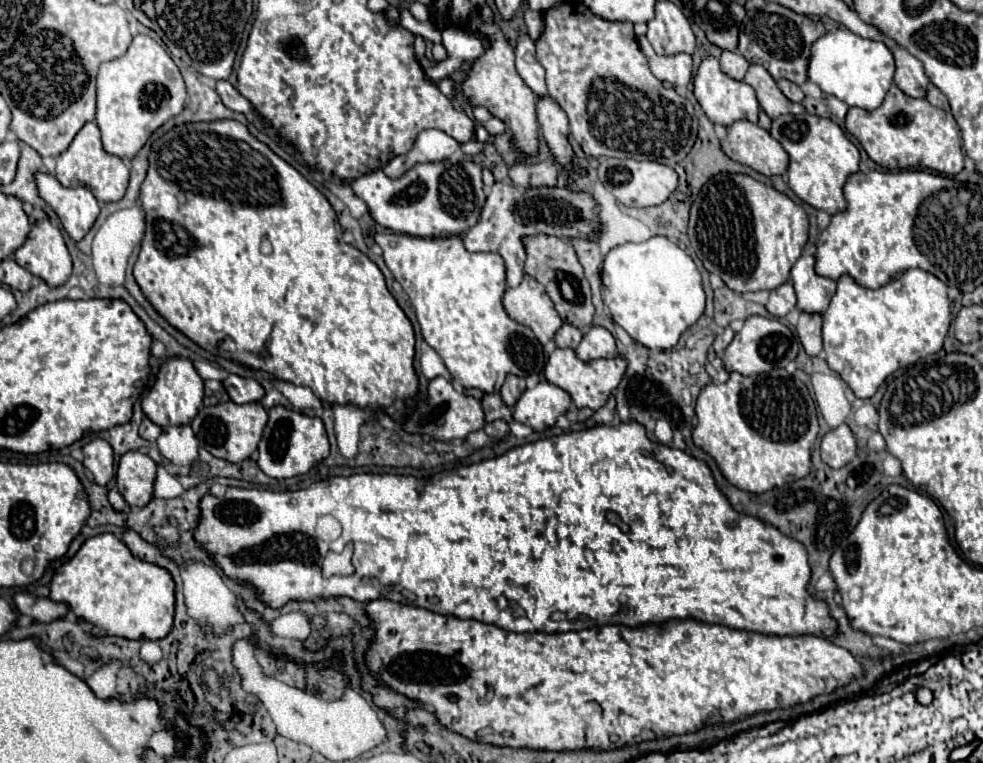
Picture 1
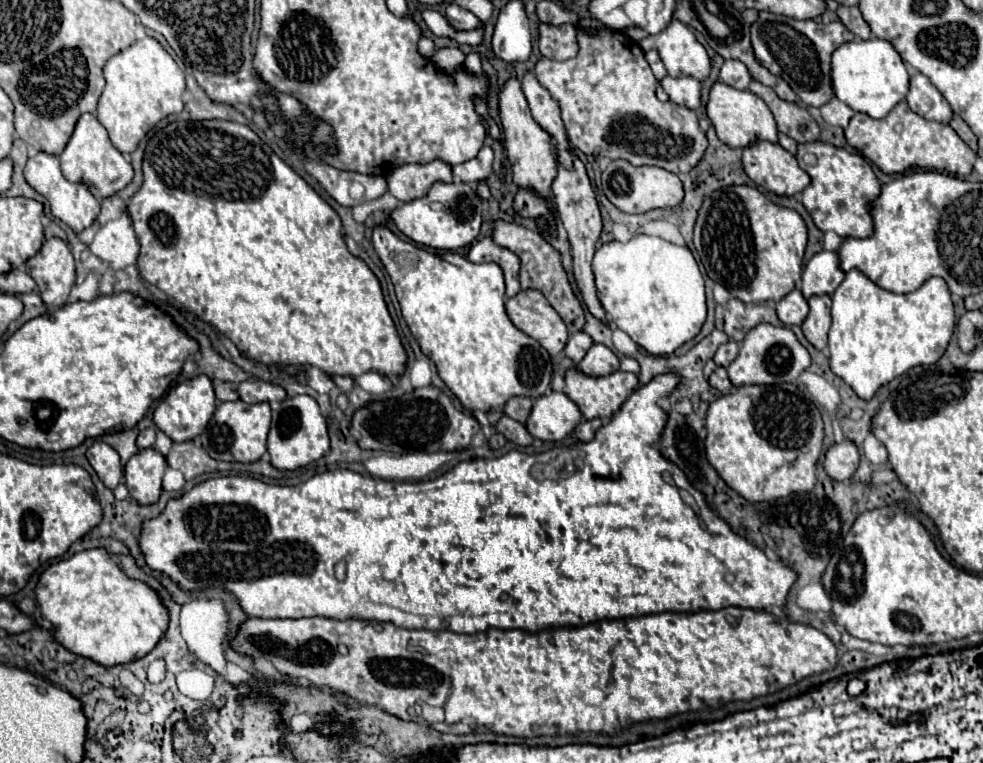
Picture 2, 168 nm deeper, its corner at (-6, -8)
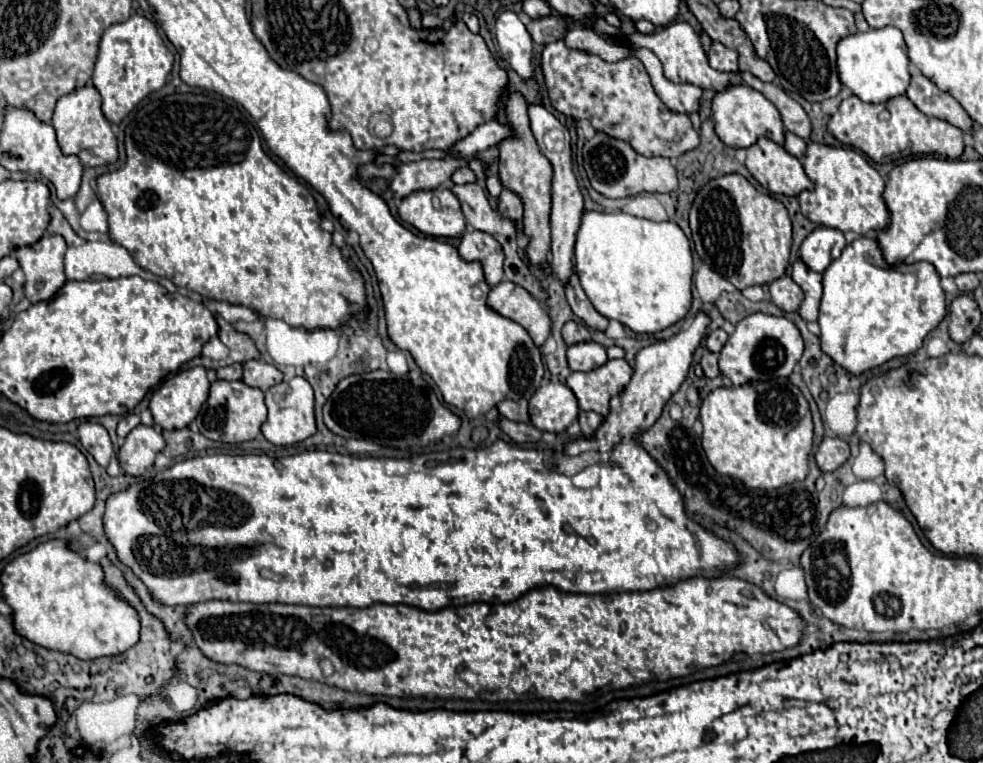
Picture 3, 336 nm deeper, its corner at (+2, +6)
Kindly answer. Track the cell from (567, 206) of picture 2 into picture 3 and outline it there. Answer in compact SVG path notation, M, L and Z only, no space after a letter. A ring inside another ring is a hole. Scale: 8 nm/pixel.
M572 274L570 282L568 282L568 286L566 286L566 298L568 298L568 304L570 304L572 312L574 312L580 320L584 320L590 328L600 330L600 332L604 332L604 330L608 328L608 318L604 318L604 316L590 304L590 300L588 300L588 296L584 294L584 290L582 290L582 286L580 286L576 274Z

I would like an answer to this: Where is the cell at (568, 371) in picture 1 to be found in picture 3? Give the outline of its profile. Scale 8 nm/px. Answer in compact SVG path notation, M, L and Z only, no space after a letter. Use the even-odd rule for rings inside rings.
M608 360L604 366L590 372L572 372L566 380L576 394L584 412L606 416L610 412L610 398L618 396L632 378L632 368L626 360Z

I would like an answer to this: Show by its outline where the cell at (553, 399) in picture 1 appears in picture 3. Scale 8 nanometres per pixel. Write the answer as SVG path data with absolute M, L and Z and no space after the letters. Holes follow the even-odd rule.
M548 382L530 398L530 424L542 432L566 432L578 418L578 400L562 382Z

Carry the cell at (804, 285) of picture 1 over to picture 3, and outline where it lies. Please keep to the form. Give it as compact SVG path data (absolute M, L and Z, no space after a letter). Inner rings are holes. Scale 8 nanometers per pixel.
M820 226L804 238L800 246L800 258L812 270L824 272L828 264L840 256L844 246L846 246L846 238L840 230Z

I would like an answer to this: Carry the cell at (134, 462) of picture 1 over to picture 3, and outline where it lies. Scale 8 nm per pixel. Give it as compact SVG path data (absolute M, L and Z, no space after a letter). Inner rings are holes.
M138 424L118 450L120 466L130 476L142 476L154 464L156 454L162 452L164 446L166 442L160 432L156 432L152 426Z

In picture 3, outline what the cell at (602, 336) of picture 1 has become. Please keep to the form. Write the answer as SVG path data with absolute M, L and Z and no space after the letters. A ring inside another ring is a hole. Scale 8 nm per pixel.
M582 342L570 346L566 358L572 372L588 372L602 366L608 360L606 350L596 342Z

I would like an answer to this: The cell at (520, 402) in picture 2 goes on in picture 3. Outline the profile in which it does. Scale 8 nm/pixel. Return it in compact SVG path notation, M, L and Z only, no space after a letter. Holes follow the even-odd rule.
M522 398L520 402L500 402L498 406L500 416L512 420L512 422L530 422L530 414L528 414L528 402Z

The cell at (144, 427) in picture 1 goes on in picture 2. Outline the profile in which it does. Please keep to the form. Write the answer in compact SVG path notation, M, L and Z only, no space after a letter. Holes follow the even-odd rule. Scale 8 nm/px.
M146 428L144 432L140 432L140 436L136 440L138 448L152 448L154 442L156 442L156 430L154 428Z

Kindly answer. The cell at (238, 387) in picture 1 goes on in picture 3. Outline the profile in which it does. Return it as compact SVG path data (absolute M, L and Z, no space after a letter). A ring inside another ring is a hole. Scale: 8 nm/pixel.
M248 360L244 364L244 378L242 380L248 386L254 386L254 388L260 388L262 392L266 392L270 386L282 382L284 374L274 364L268 364L264 360Z

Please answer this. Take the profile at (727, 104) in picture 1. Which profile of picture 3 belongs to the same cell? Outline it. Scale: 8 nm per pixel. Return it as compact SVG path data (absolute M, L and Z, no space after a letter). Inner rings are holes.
M738 84L718 92L712 102L712 118L716 122L716 134L726 146L748 148L756 144L758 138L770 138L780 146L784 144L784 124L780 112L770 100L766 100L758 90L752 90L750 86Z

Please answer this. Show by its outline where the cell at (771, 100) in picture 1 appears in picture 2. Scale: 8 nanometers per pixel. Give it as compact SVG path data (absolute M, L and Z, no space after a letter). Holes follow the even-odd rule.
M752 80L748 88L768 104L780 132L792 136L796 142L800 142L800 140L816 140L820 136L818 124L808 114L806 108L778 98L776 92L770 86L764 86L758 80Z

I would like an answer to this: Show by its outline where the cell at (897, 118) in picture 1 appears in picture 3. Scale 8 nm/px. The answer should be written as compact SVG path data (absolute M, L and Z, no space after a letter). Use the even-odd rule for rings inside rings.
M848 96L828 120L828 132L846 146L862 150L870 160L884 164L906 156L940 154L946 158L960 158L964 150L964 134L946 120L922 114L908 96L896 96L882 104L866 104L858 96Z

